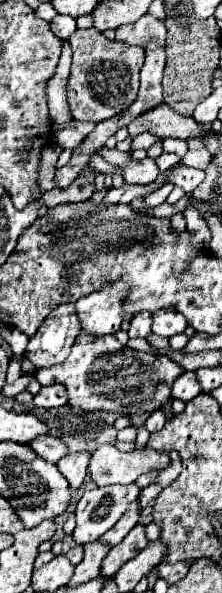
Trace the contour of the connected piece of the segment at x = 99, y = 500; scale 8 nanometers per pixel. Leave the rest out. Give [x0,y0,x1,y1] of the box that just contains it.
[72,484,138,544]

